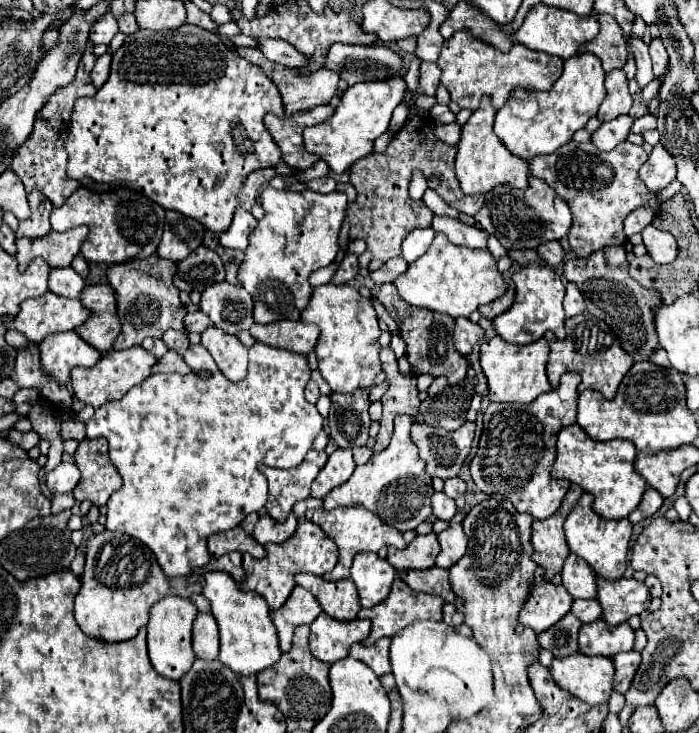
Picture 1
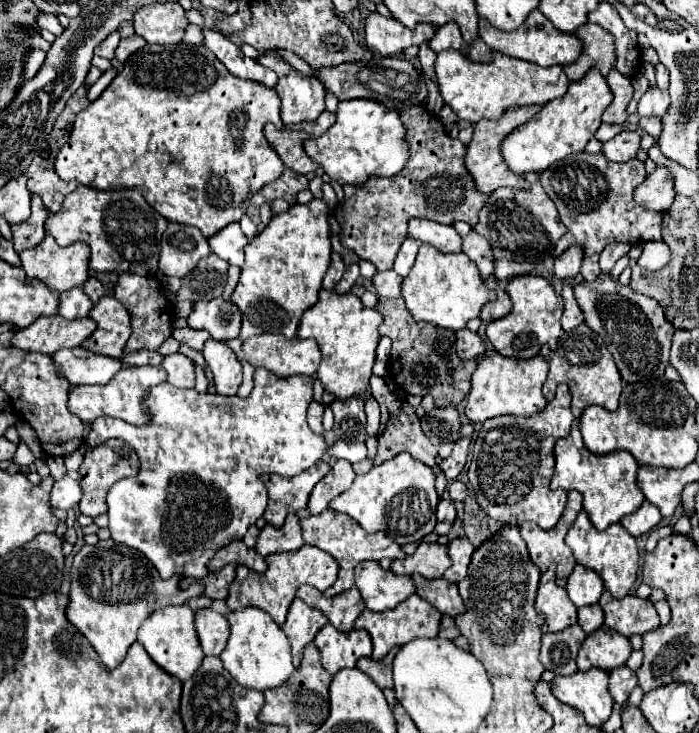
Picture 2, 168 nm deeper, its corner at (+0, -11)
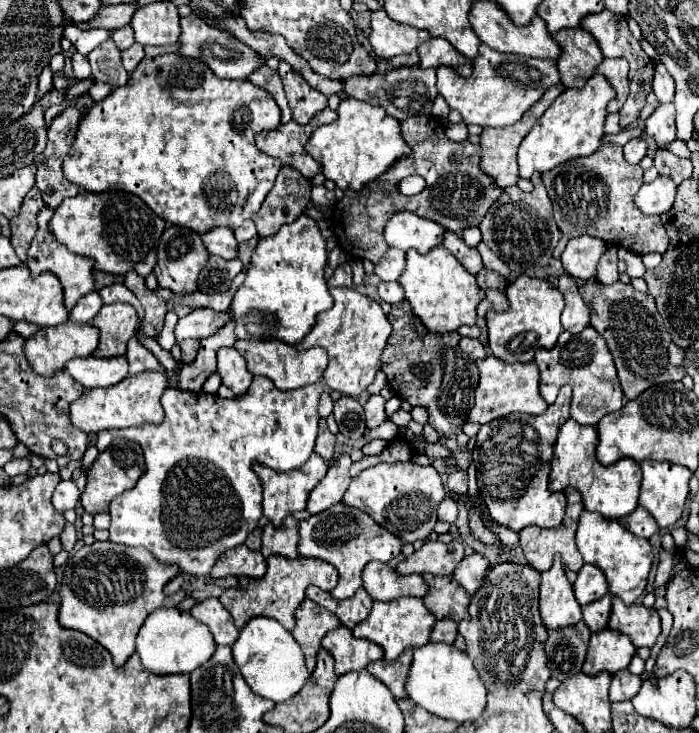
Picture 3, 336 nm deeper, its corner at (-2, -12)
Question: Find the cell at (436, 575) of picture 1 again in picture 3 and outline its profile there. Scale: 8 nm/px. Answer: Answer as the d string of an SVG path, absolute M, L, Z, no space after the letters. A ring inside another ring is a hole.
M423 574L423 580L429 586L427 596L423 596L423 602L437 620L443 620L443 618L449 618L453 622L467 620L469 594L465 592L463 586L459 586L453 580L453 576Z

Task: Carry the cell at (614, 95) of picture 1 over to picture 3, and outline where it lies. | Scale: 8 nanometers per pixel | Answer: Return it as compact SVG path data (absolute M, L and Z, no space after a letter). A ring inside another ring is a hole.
M605 58L603 64L597 68L597 74L603 74L617 92L617 98L611 102L611 108L607 110L607 114L619 112L629 96L627 70L629 70L629 66L627 66L627 60L623 60L623 58Z

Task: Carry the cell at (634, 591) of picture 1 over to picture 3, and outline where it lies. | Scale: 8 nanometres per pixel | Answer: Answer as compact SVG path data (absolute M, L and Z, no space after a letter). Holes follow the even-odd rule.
M613 598L609 628L627 634L635 648L651 648L661 634L661 618L657 610L647 608L639 602L625 606L619 598Z

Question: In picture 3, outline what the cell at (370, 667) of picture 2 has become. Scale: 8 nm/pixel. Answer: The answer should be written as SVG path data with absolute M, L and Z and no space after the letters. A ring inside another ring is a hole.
M407 648L407 652L403 652L397 660L387 662L387 660L377 660L375 664L369 664L367 670L379 678L395 698L405 698L405 678L411 666L411 658L413 658L413 648Z

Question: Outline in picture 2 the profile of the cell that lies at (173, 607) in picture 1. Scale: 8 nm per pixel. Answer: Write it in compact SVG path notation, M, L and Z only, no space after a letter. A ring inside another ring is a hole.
M169 605L151 613L139 627L137 641L161 669L165 669L173 677L179 677L181 681L189 679L205 657L195 631L195 613L187 605Z

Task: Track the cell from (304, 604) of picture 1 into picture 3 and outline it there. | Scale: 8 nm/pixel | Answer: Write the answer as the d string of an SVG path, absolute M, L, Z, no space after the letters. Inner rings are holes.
M305 598L305 602L297 608L295 628L291 630L291 634L301 646L309 672L311 672L311 668L315 668L315 658L317 658L317 650L321 646L321 638L329 630L337 628L339 624L341 622L339 622L339 618L335 618L335 614L331 614L329 610L311 602L309 598Z

